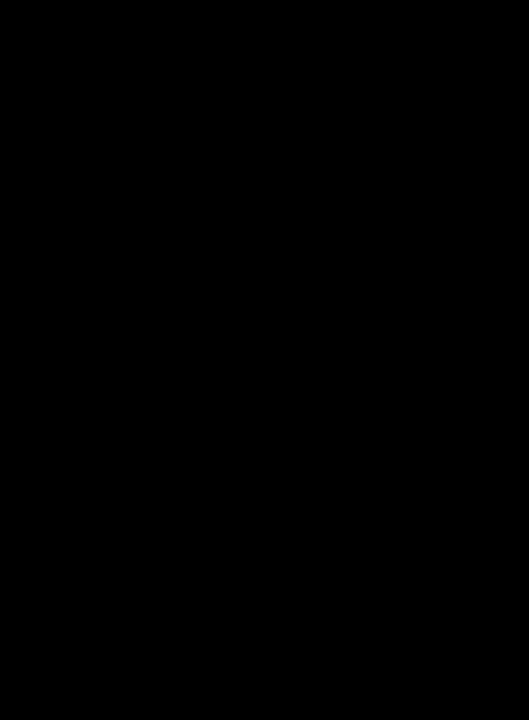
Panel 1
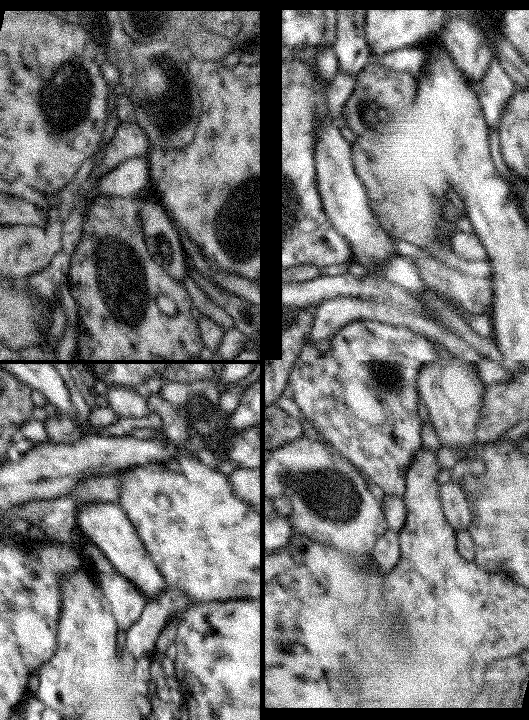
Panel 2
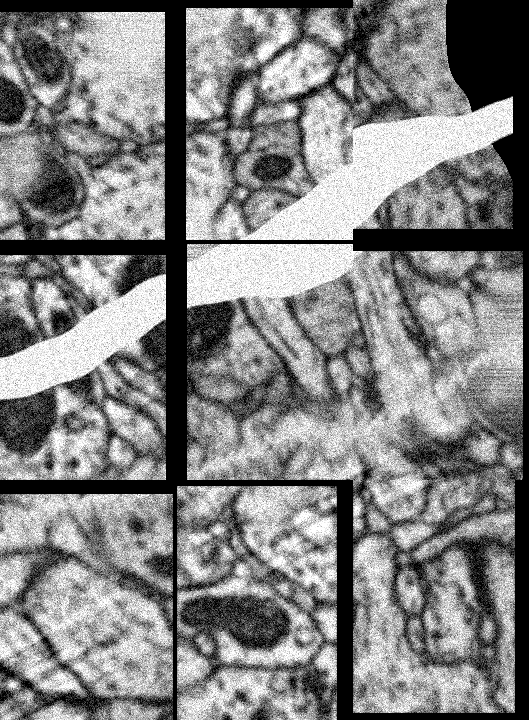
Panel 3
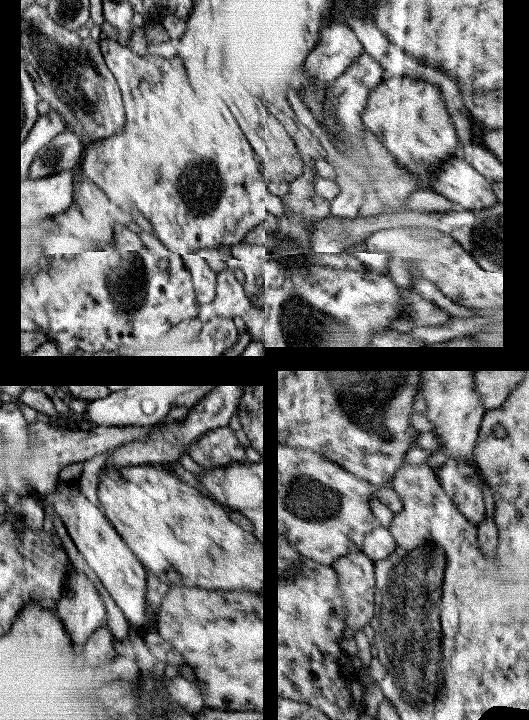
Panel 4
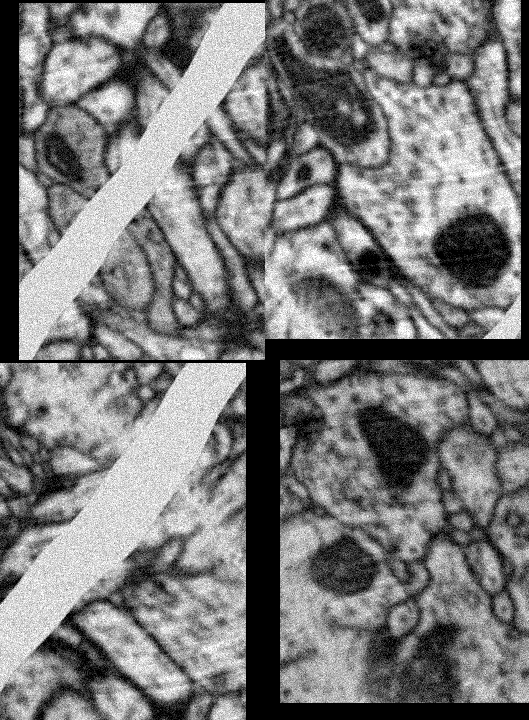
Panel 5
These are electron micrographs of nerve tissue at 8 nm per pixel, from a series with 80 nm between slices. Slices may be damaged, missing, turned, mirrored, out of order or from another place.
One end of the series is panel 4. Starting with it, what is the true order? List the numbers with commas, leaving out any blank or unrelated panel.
4, 5, 2, 3

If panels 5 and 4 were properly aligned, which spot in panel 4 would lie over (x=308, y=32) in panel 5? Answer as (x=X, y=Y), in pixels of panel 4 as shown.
(x=58, y=9)

